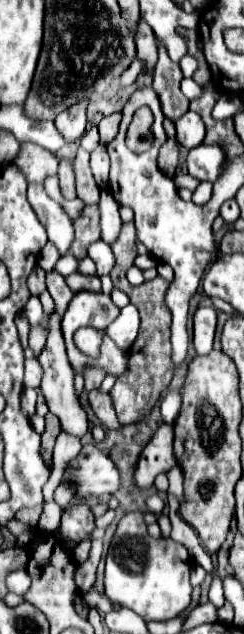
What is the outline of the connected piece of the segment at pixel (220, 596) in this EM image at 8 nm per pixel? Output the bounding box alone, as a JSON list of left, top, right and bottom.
[210,568,224,608]

